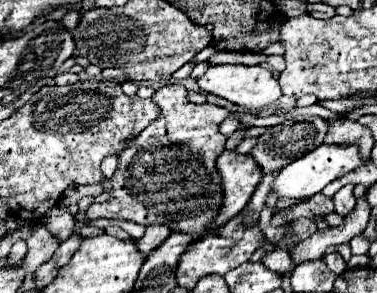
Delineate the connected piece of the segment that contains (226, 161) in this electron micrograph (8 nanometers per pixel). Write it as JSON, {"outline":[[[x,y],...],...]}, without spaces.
{"outline":[[[222,152],[216,160],[216,170],[222,180],[222,206],[210,228],[220,228],[232,220],[246,206],[262,178],[260,168],[256,168],[256,162],[248,154]]]}

